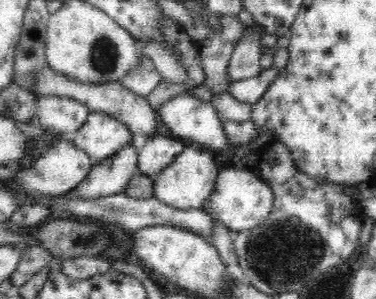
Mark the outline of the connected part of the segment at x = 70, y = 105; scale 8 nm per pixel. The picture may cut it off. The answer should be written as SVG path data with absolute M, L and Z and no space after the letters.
M44 95L35 98L35 114L26 122L21 122L27 134L37 137L40 130L54 130L70 136L86 122L90 109L86 104L68 97Z

